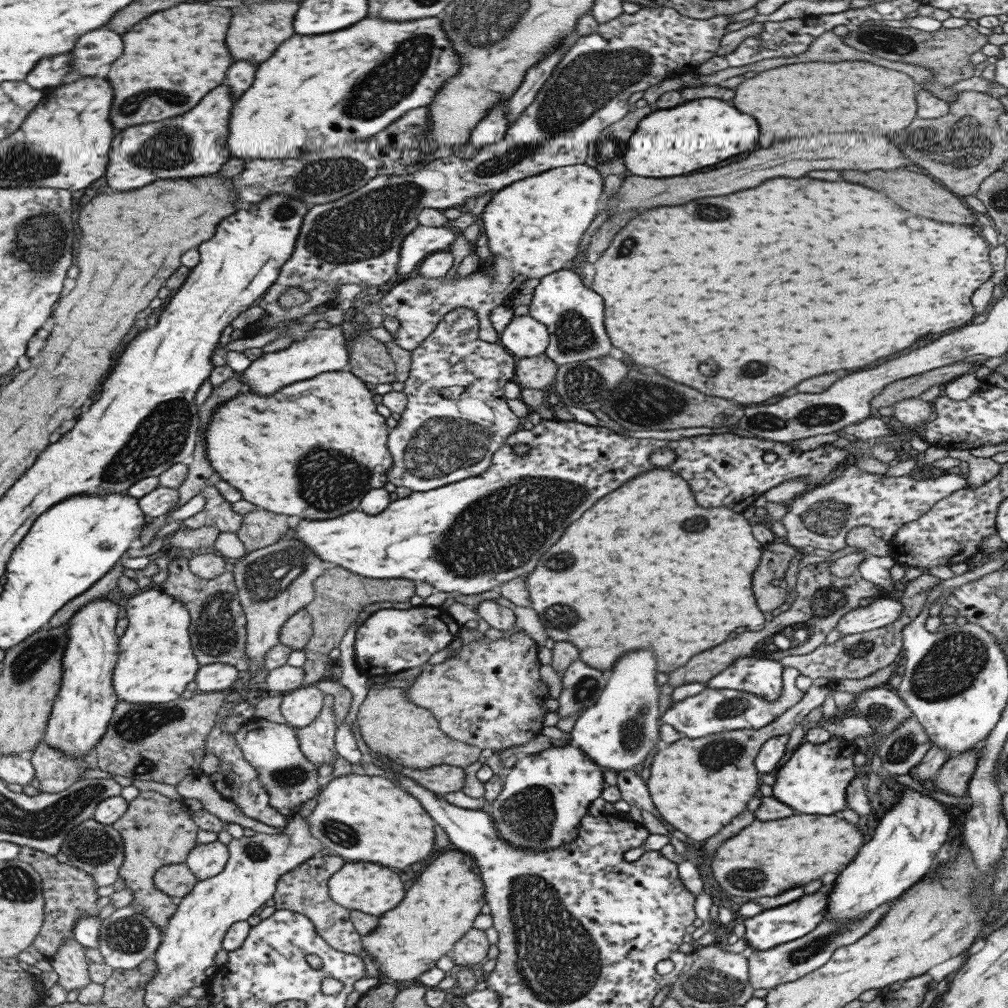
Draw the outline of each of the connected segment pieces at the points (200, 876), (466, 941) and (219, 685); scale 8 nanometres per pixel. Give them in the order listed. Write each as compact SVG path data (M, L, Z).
M217 840L194 846L187 853L184 864L193 874L193 877L199 881L205 881L211 876L219 875L227 863L228 850L226 846Z
M471 927L468 932L453 944L449 955L456 965L469 968L470 965L479 964L483 958L487 957L489 944L484 936L483 930Z
M223 663L199 665L193 678L196 692L229 692L237 674L239 671L235 667Z

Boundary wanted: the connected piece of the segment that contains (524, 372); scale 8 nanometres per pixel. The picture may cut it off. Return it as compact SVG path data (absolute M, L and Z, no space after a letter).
M544 354L516 360L514 374L517 385L520 389L542 390L545 386L554 383L556 367Z

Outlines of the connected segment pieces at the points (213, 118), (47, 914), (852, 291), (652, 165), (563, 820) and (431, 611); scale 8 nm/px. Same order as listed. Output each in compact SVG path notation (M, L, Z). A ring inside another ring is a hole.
M225 86L213 88L207 96L180 116L133 126L117 132L111 140L109 162L105 170L107 186L117 192L129 192L143 188L161 178L187 178L207 176L219 170L227 160L227 133L229 133L229 111L237 99L229 98Z
M21 847L17 860L21 860L29 864L37 875L40 877L42 884L42 897L43 897L43 920L39 928L39 933L35 936L35 940L30 947L24 952L17 954L17 960L25 962L29 966L35 966L37 960L47 960L57 952L57 950L66 942L73 939L73 926L77 922L79 916L93 916L99 917L99 909L97 908L97 892L95 888L94 879L85 872L70 866L69 864L59 862L55 858L55 854L41 852L35 848Z
M807 176L799 180L773 178L765 180L757 188L733 192L729 196L691 200L681 206L651 208L629 220L615 234L609 248L599 256L599 260L592 264L595 266L595 276L591 290L603 298L603 326L611 344L625 352L633 364L649 366L661 376L709 396L731 398L741 404L757 404L797 386L805 378L833 370L863 368L865 364L887 358L895 352L911 348L913 344L929 342L935 338L933 334L965 326L975 315L974 308L969 304L969 296L983 282L989 281L993 274L987 260L990 246L985 242L981 235L971 230L970 224L947 224L931 218L917 218L911 212L895 206L887 196L859 184L823 182ZM705 360L715 362L715 376L703 376L699 372L699 364L703 364Z
M701 98L641 118L627 139L622 162L628 172L643 178L669 178L713 166L725 158L751 150L757 144L757 124L727 102Z
M570 743L520 755L509 774L502 777L501 790L489 805L495 835L508 846L529 851L549 851L573 843L580 832L581 818L605 786L599 767Z
M423 604L405 610L379 609L356 628L352 646L355 666L364 677L380 679L425 664L431 654L445 648L456 638L460 628L441 606Z

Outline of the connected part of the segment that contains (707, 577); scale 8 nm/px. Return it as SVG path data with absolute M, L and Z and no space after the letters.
M653 469L655 472L643 472L645 476L637 476L629 482L625 482L621 488L613 490L611 494L603 496L601 500L597 500L597 504L593 504L593 508L585 510L581 514L579 520L575 520L573 524L569 524L569 528L561 534L561 538L557 540L557 544L551 546L551 550L547 550L541 560L534 566L535 570L530 575L525 576L525 588L530 597L531 608L535 610L547 634L553 642L571 642L577 650L579 650L579 660L583 664L587 664L591 668L601 670L601 672L611 670L611 666L617 662L619 654L627 654L633 650L649 650L655 656L655 670L657 672L671 672L683 666L691 656L695 656L697 652L703 652L707 648L713 648L717 644L721 644L723 640L727 640L727 636L735 630L735 628L747 628L747 630L759 630L764 625L764 612L759 611L755 606L753 594L751 594L751 572L759 563L761 558L762 544L757 542L752 535L752 522L748 521L741 513L731 512L729 508L717 506L717 508L697 508L693 502L693 496L687 488L685 480L675 476L674 472L669 470Z

